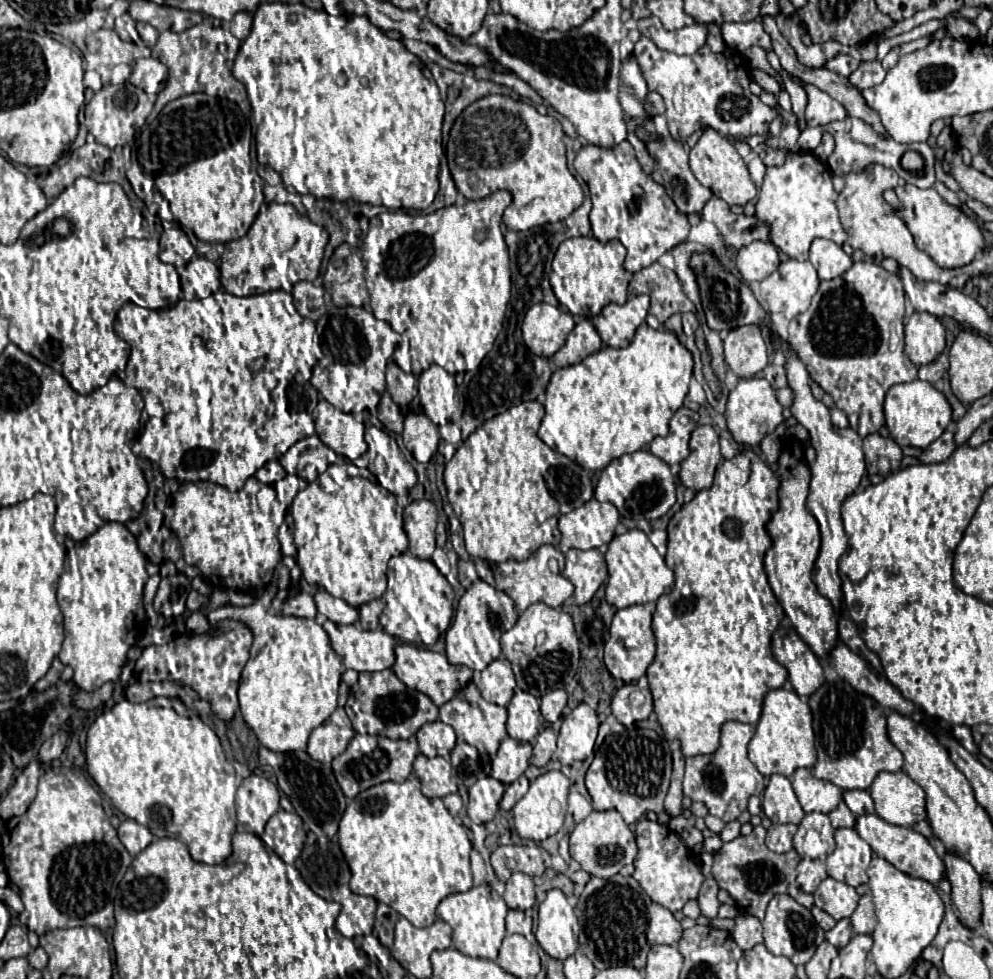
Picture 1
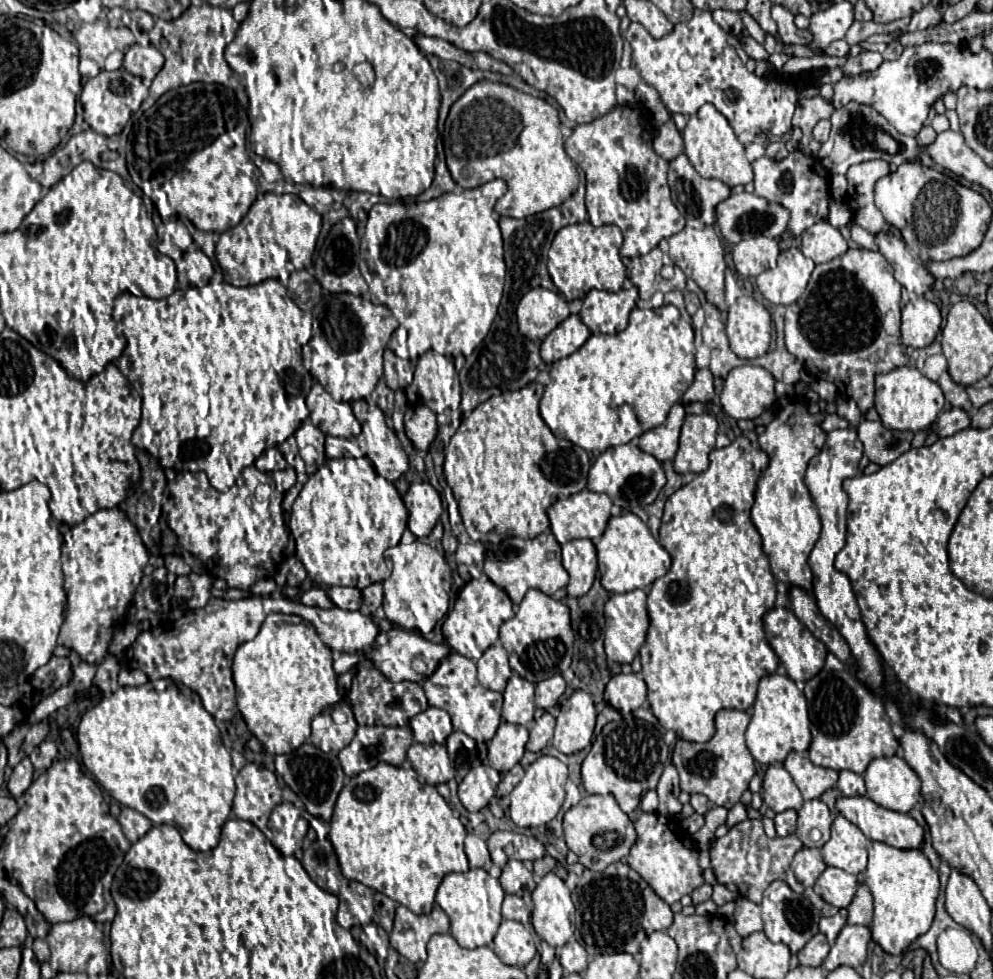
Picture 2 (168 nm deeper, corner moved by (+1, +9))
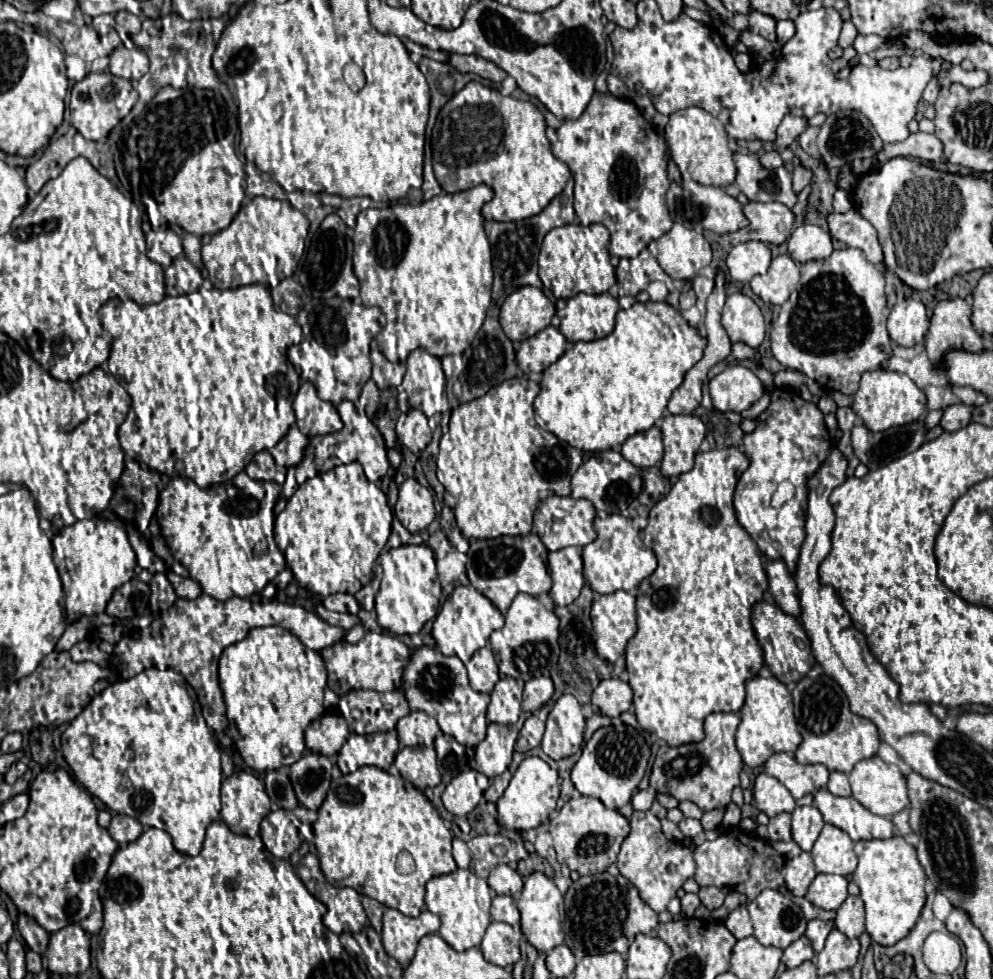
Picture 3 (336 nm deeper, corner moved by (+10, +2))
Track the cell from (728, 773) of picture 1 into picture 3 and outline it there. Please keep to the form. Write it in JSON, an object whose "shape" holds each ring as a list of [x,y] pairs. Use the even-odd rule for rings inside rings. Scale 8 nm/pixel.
{"shape":[[[710,714],[704,720],[706,738],[696,744],[684,744],[678,748],[672,748],[668,744],[662,744],[658,750],[658,756],[652,766],[650,776],[650,788],[654,786],[660,794],[670,794],[678,802],[690,800],[700,810],[708,812],[714,808],[724,810],[732,800],[730,794],[736,786],[740,786],[740,772],[744,768],[744,762],[740,758],[740,752],[736,750],[734,734],[740,724],[738,714]]]}

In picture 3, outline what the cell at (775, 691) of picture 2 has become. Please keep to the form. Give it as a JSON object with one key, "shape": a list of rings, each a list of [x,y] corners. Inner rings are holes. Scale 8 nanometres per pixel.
{"shape":[[[756,676],[746,682],[746,702],[740,710],[740,718],[742,722],[736,732],[736,746],[744,764],[750,768],[762,766],[776,752],[794,752],[802,742],[792,712],[792,696],[788,688],[774,676],[770,678]]]}

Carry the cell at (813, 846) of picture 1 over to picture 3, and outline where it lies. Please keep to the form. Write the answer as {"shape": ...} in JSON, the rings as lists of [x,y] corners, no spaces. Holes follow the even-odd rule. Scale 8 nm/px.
{"shape":[[[798,806],[792,812],[792,838],[804,852],[812,850],[822,828],[824,819],[816,806]]]}

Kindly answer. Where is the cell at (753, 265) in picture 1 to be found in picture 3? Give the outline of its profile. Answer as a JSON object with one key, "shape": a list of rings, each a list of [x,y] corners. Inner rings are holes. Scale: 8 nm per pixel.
{"shape":[[[744,242],[734,246],[726,258],[732,280],[750,282],[756,274],[766,274],[770,266],[770,248],[762,242]]]}

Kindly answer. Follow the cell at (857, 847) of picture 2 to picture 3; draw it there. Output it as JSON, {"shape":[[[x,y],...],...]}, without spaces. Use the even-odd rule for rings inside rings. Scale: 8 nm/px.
{"shape":[[[826,824],[822,828],[810,854],[814,858],[816,872],[824,874],[852,876],[858,864],[858,858],[854,854],[854,842],[844,830],[832,824]]]}

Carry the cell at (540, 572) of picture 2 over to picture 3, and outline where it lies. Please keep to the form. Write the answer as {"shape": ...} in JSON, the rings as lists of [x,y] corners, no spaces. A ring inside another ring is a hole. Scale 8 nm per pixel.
{"shape":[[[536,534],[526,536],[504,536],[492,540],[470,540],[466,574],[470,584],[480,590],[502,614],[510,608],[516,594],[526,592],[540,596],[550,592],[552,578],[548,574],[548,550]]]}

